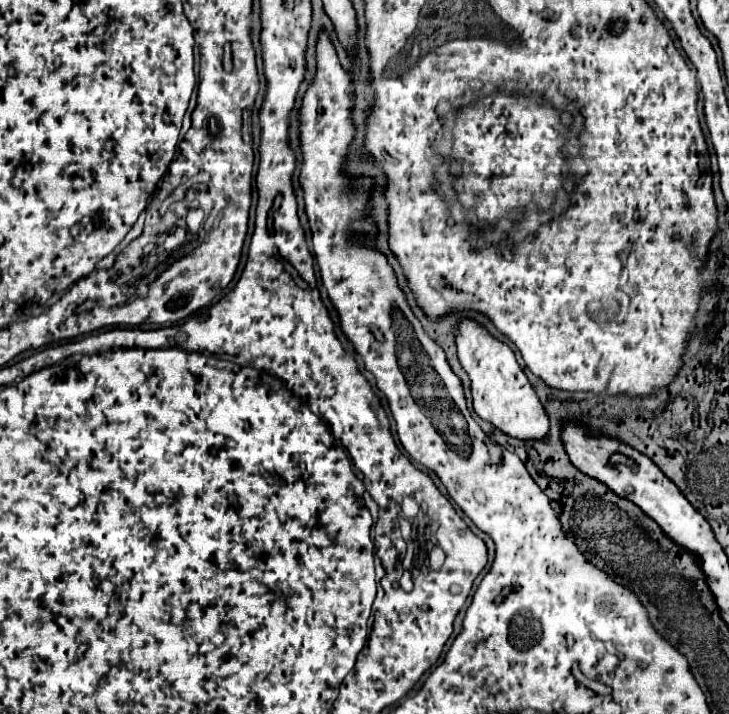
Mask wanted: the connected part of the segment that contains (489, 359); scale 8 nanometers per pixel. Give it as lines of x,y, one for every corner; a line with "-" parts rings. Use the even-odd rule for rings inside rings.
462,319
456,327
456,347
458,359
470,377
472,405
476,415
492,423
508,437
520,441
544,441
550,433
548,415
524,371
520,369
512,349
502,341
496,341
482,325
472,319

